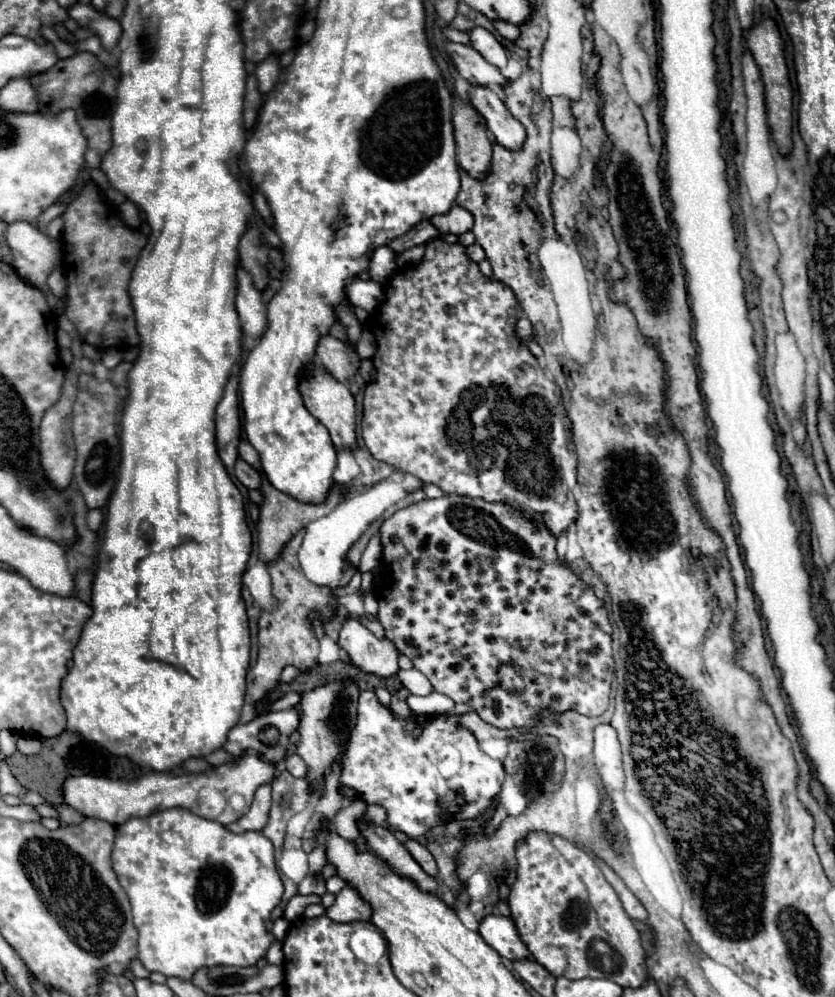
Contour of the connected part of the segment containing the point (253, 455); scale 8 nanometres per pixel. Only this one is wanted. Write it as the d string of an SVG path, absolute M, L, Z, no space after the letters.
M242 440L242 442L240 442L240 446L238 446L238 450L240 450L240 458L242 458L244 462L248 462L254 470L262 470L262 468L260 468L258 452L252 448L252 444L250 444L250 442Z

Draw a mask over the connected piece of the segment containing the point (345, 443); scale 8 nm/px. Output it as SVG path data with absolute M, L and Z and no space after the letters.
M314 362L312 378L304 378L300 382L300 394L310 414L328 428L334 446L354 450L356 448L356 404L350 390L344 384L336 382L320 364Z

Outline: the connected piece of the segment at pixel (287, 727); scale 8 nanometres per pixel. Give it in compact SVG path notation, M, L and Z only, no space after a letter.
M296 708L256 716L254 720L246 724L236 724L230 730L224 750L234 756L256 750L264 762L278 764L286 756L290 734L298 728L298 724L300 714Z

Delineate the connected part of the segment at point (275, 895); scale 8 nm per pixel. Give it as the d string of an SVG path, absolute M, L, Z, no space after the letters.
M170 808L156 814L150 814L146 818L130 818L124 824L116 828L116 840L112 846L112 862L114 872L120 880L120 886L124 888L134 916L134 926L138 930L138 958L150 972L160 972L164 976L176 976L180 980L192 980L196 970L210 968L210 966L254 966L260 958L264 958L268 946L274 942L274 936L266 932L266 922L270 920L272 910L280 904L284 886L276 870L274 862L274 848L272 842L262 832L246 832L246 834L234 834L226 830L220 822L200 818L184 808Z

